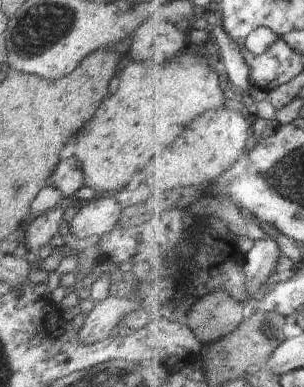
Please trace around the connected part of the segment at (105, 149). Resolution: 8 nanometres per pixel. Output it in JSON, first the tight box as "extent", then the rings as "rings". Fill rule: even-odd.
{"extent":[75,55,225,195],"rings":[[[177,55],[167,62],[156,62],[126,57],[118,74],[121,75],[119,89],[95,111],[93,121],[89,123],[91,133],[81,133],[75,149],[84,185],[93,187],[98,195],[114,194],[133,185],[155,151],[163,153],[169,141],[181,137],[185,127],[199,115],[225,105],[219,81],[224,78],[211,69],[211,63],[206,59],[197,63],[191,55]]]}

